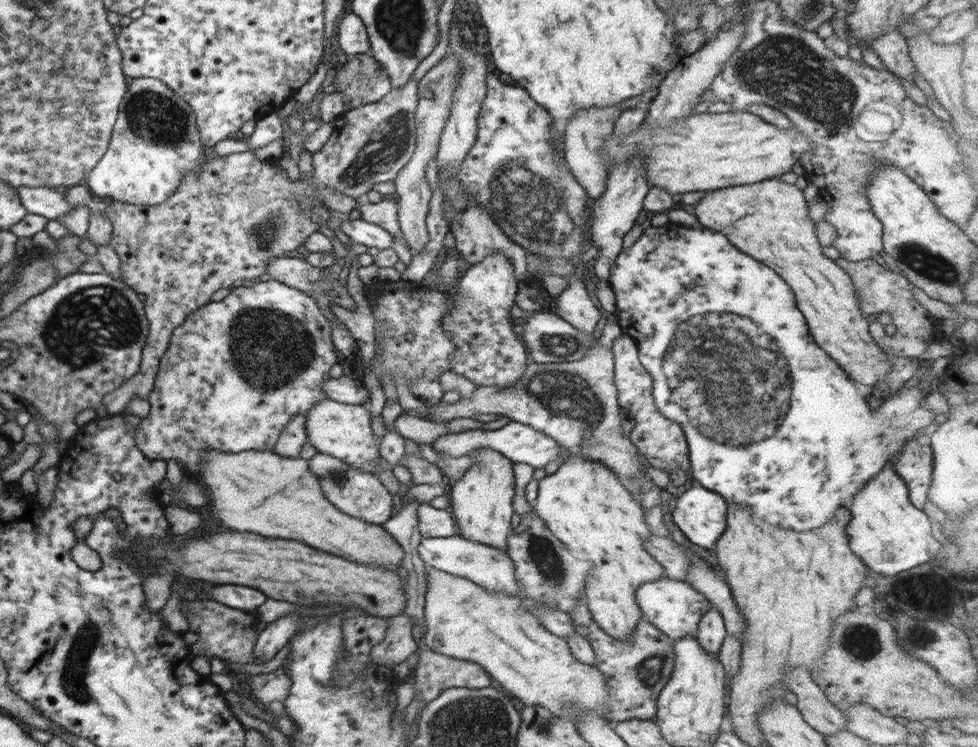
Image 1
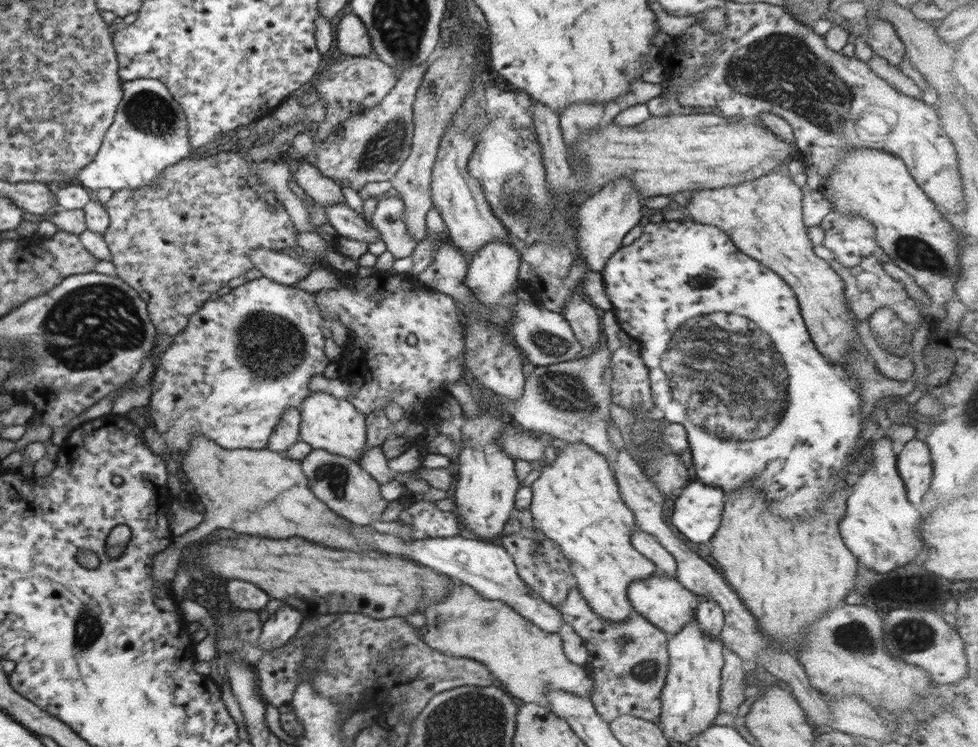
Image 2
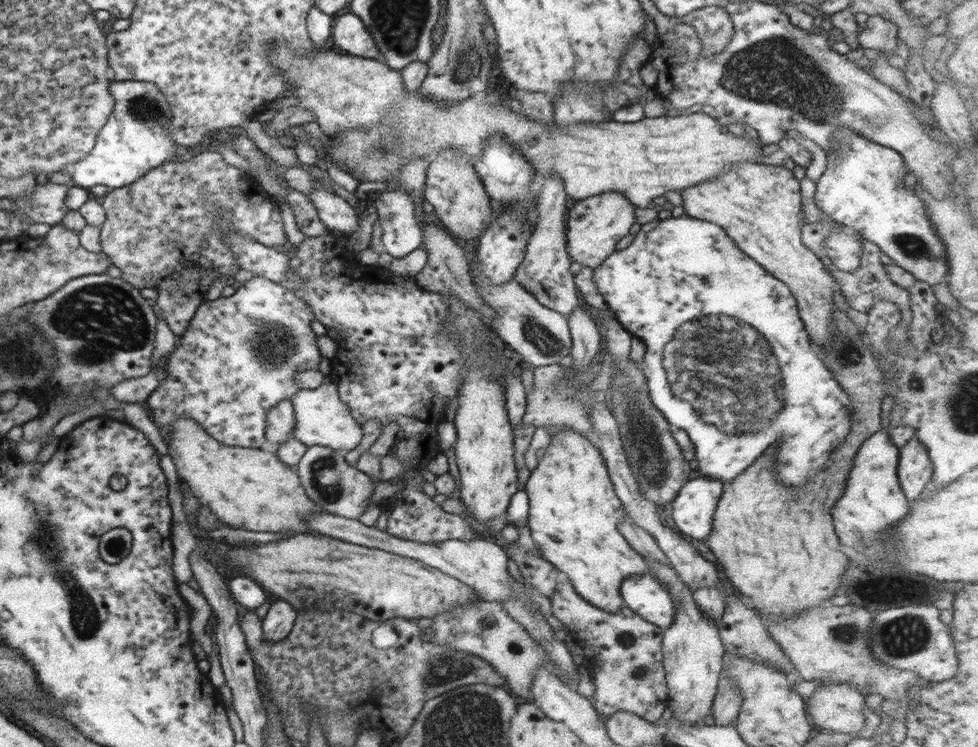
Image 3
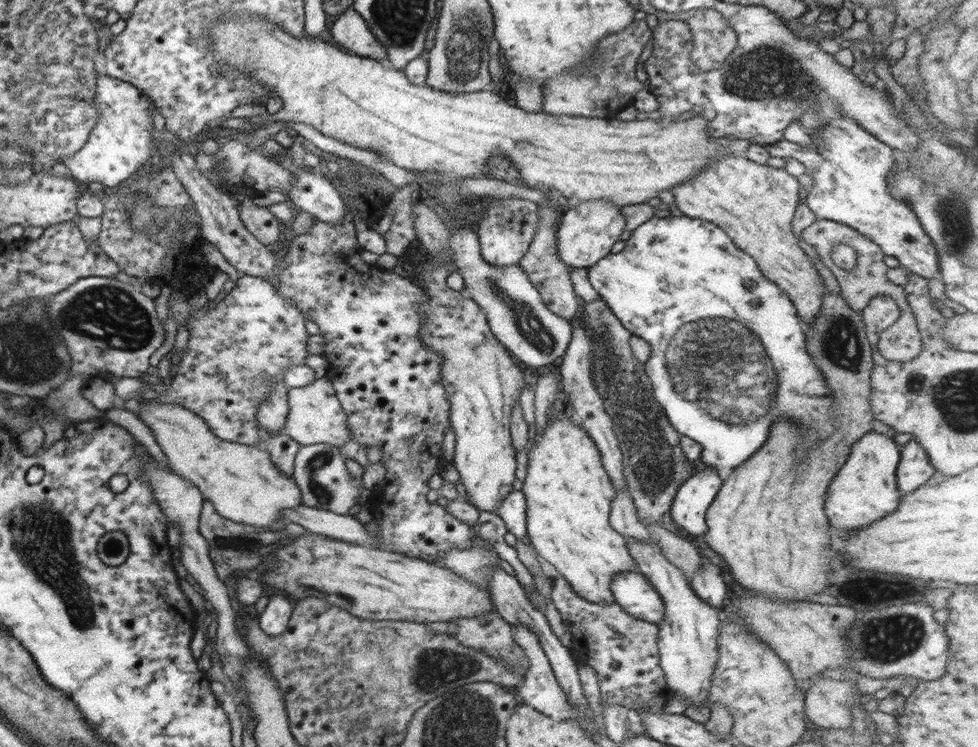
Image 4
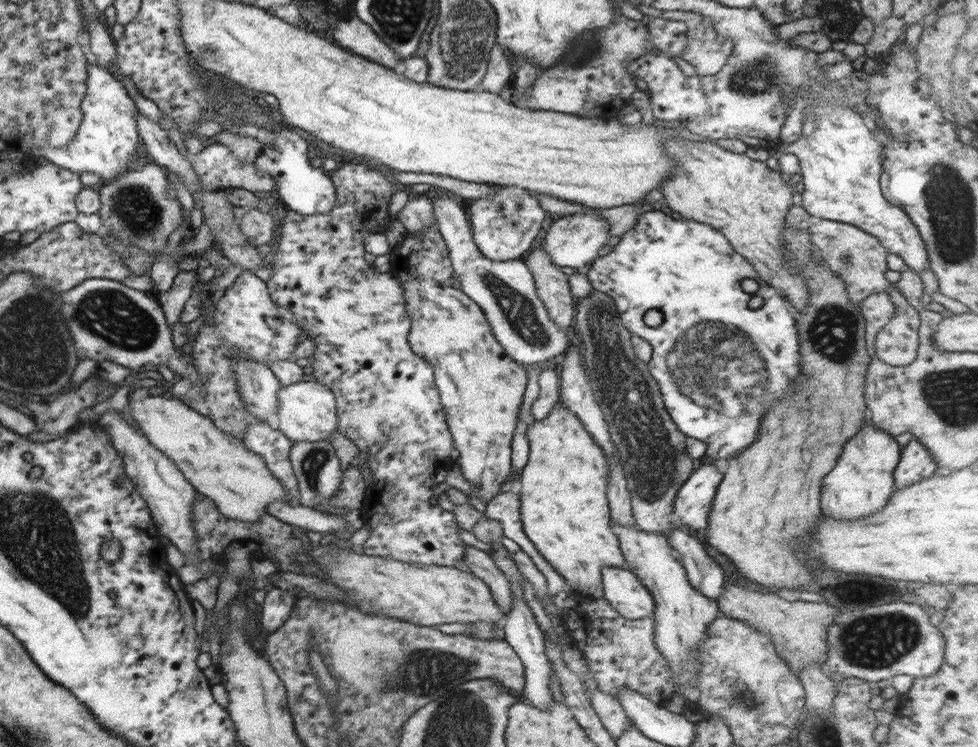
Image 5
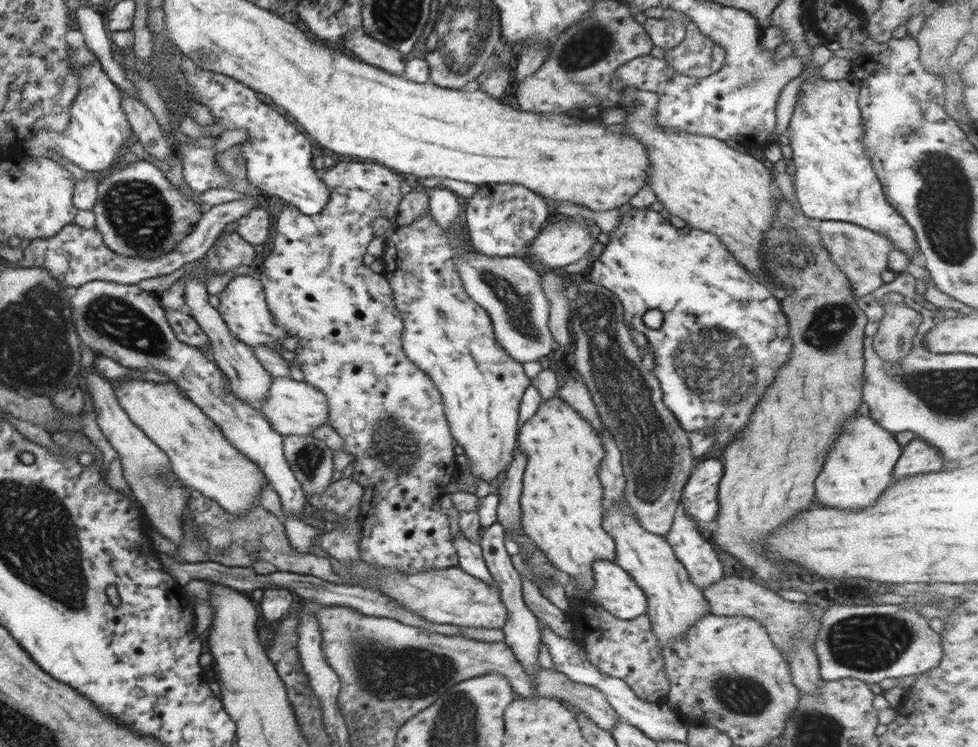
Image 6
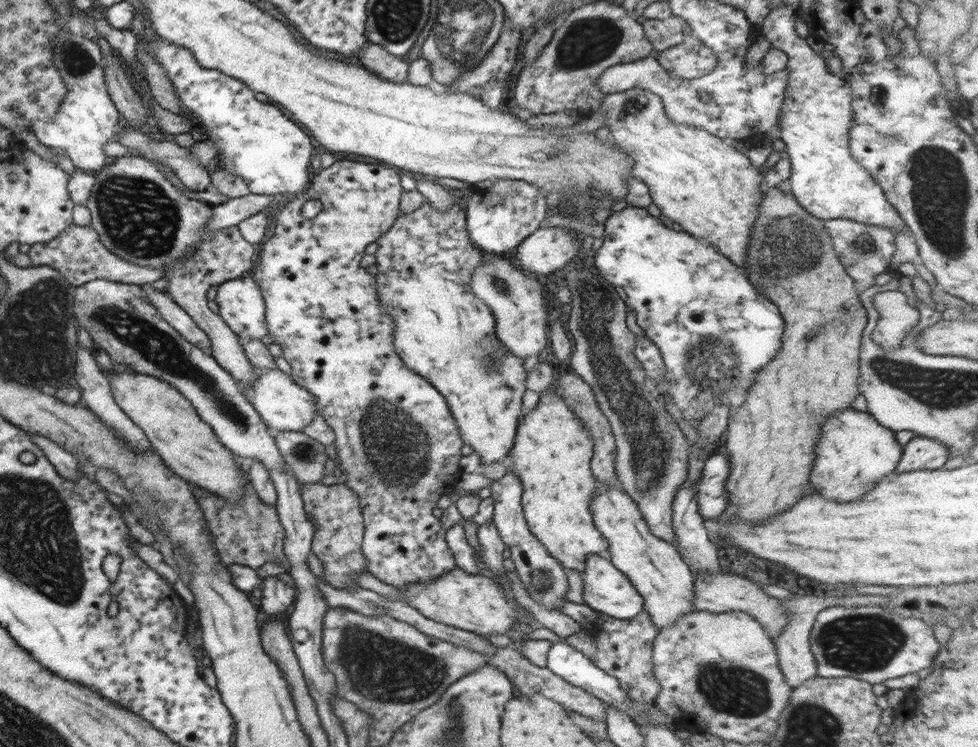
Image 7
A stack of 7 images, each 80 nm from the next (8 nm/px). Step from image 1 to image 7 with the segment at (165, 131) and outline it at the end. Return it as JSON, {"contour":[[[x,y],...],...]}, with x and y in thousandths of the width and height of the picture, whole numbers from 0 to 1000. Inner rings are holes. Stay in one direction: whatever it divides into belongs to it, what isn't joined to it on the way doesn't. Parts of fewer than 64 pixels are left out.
{"contour":[[[67,39],[57,40],[52,54],[52,67],[55,90],[69,118],[67,131],[54,159],[31,162],[31,174],[43,194],[71,209],[80,228],[97,232],[113,217],[105,197],[117,190],[117,182],[125,174],[123,150],[115,138],[106,108],[105,74],[98,55],[71,44]]]}

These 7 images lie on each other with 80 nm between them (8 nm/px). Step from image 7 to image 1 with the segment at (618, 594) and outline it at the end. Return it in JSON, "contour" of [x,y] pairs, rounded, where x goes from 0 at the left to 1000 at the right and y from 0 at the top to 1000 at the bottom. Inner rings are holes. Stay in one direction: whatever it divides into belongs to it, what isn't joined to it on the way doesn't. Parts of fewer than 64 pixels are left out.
{"contour":[[[677,772],[671,779],[656,782],[649,793],[649,802],[654,811],[657,829],[689,858],[698,851],[712,851],[718,825],[724,819],[724,814],[729,813],[720,795],[710,791],[700,778],[682,772]]]}

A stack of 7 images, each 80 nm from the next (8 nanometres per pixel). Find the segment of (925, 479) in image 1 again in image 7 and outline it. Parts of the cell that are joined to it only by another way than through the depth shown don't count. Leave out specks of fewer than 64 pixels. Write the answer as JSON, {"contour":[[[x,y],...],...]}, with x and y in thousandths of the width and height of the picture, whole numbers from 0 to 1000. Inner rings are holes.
{"contour":[[[937,584],[923,598],[922,610],[913,632],[922,635],[936,629],[959,629],[971,616],[970,600],[965,593]]]}

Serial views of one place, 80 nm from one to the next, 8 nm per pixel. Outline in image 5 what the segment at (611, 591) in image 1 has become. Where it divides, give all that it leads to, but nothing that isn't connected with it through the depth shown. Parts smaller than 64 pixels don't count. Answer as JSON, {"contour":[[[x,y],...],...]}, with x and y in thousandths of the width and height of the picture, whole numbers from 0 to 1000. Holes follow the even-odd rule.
{"contour":[[[573,537],[557,561],[547,562],[537,582],[541,614],[530,653],[536,712],[585,793],[596,802],[613,802],[618,793],[616,759],[640,758],[634,726],[624,704],[619,605]]]}

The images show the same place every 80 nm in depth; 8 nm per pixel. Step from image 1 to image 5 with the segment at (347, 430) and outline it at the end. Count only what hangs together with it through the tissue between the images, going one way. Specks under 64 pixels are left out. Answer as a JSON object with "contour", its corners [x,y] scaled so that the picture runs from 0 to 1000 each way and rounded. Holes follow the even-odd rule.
{"contour":[[[323,509],[307,510],[301,514],[288,515],[283,525],[284,576],[290,580],[299,592],[323,592],[336,589],[336,584],[346,573],[344,539],[340,525],[334,517]]]}

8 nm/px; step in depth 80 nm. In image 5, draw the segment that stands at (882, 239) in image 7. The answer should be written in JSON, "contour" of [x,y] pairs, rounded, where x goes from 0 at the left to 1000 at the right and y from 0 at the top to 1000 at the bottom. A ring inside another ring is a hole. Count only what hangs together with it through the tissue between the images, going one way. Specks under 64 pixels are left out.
{"contour":[[[843,293],[834,301],[828,303],[826,311],[833,336],[840,340],[845,355],[851,357],[863,376],[870,403],[877,406],[891,394],[906,391],[913,407],[920,412],[920,418],[926,418],[926,415],[935,418],[930,412],[931,407],[927,399],[904,371],[904,365],[909,360],[907,357],[908,337],[907,332],[894,315],[888,313],[883,307],[872,300]]]}

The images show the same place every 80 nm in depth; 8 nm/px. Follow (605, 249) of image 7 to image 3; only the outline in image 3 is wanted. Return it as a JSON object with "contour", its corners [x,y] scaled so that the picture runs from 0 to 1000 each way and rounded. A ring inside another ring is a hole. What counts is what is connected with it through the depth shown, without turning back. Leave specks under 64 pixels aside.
{"contour":[[[685,290],[684,293],[671,293],[657,300],[648,315],[648,321],[638,333],[628,336],[613,356],[606,360],[607,380],[611,391],[618,398],[623,414],[629,420],[634,434],[647,450],[652,451],[661,465],[661,473],[654,490],[662,506],[662,522],[669,544],[680,557],[687,572],[696,573],[703,580],[704,588],[711,594],[711,614],[714,616],[714,627],[721,639],[734,641],[738,648],[747,647],[761,628],[764,628],[777,609],[789,596],[794,600],[792,610],[792,628],[794,641],[804,648],[822,648],[822,640],[834,637],[838,627],[851,613],[847,608],[855,594],[863,589],[867,581],[870,564],[870,538],[866,525],[855,511],[851,498],[843,487],[843,483],[830,471],[830,458],[825,439],[817,424],[816,411],[812,395],[802,378],[789,372],[783,367],[777,353],[773,353],[769,344],[763,343],[758,332],[755,332],[748,319],[742,316],[742,311],[736,301],[726,300],[720,295],[710,295],[708,290]]]}

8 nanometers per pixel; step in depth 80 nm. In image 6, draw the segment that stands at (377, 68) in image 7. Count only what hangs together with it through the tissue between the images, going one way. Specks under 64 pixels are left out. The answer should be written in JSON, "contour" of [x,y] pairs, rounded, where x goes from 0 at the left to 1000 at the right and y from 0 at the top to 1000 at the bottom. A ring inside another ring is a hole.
{"contour":[[[371,35],[356,40],[350,59],[372,84],[407,103],[413,98],[415,80],[411,78],[412,72],[376,48]]]}

